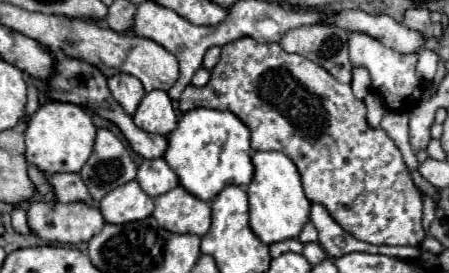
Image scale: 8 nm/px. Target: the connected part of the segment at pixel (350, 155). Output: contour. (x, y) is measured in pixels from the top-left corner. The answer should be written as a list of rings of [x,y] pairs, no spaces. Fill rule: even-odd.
[[[253,38],[235,40],[221,48],[221,60],[213,68],[209,84],[203,88],[189,84],[181,94],[179,110],[189,112],[193,108],[233,112],[251,130],[253,150],[279,150],[289,156],[301,174],[309,202],[325,206],[333,220],[357,240],[393,246],[419,246],[423,242],[423,204],[399,148],[381,128],[369,128],[365,120],[367,108],[351,94],[351,86],[335,80],[319,64],[283,52],[279,44],[259,44]]]

